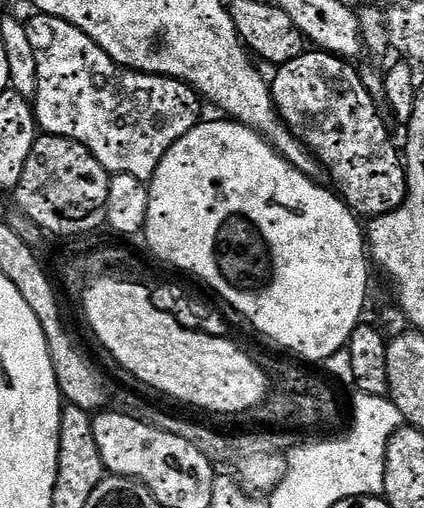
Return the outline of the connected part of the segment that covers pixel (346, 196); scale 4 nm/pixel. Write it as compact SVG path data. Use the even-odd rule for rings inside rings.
M306 51L279 66L271 78L272 103L285 127L320 162L333 181L341 201L360 219L393 213L408 191L405 162L388 142L388 129L380 118L378 102L364 85L364 78L335 53Z

